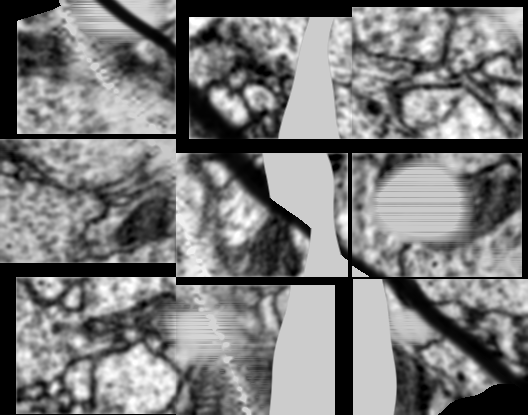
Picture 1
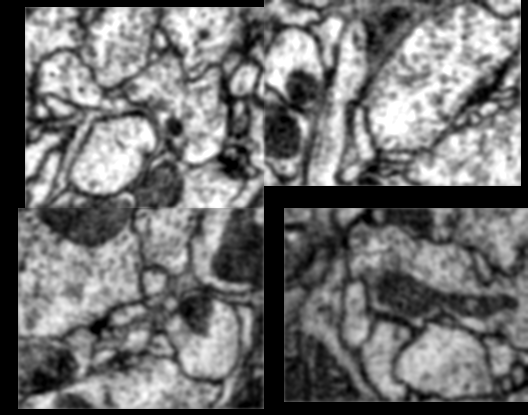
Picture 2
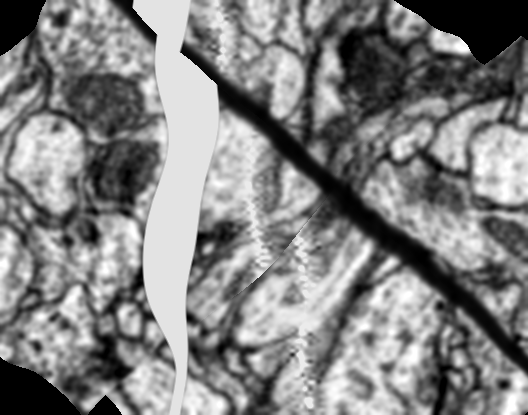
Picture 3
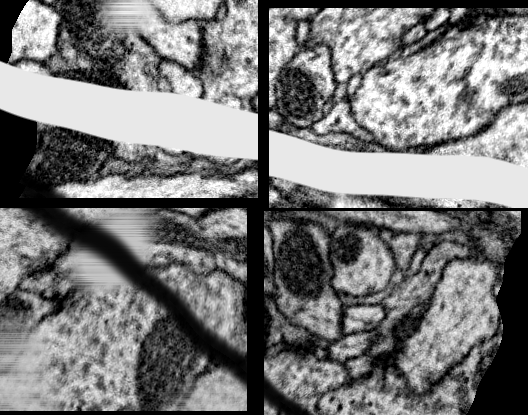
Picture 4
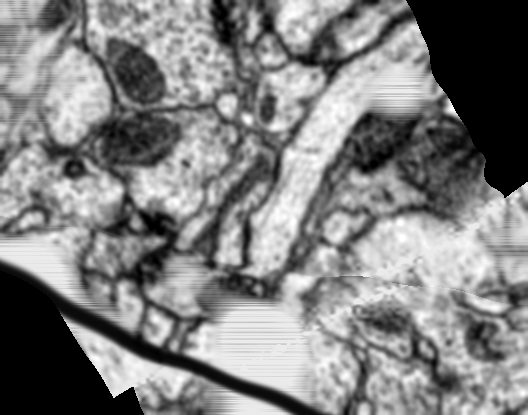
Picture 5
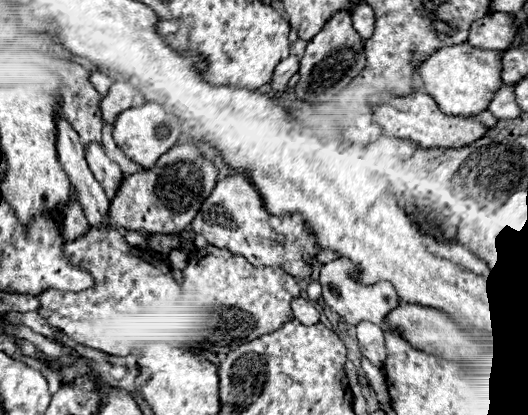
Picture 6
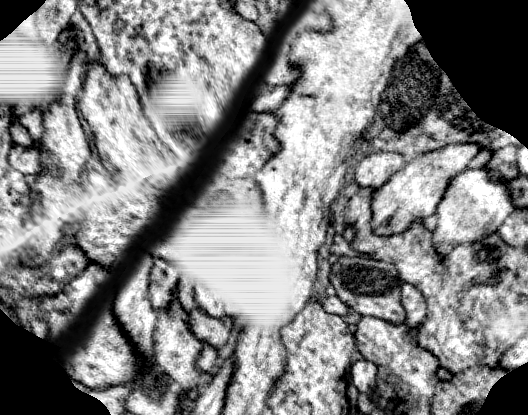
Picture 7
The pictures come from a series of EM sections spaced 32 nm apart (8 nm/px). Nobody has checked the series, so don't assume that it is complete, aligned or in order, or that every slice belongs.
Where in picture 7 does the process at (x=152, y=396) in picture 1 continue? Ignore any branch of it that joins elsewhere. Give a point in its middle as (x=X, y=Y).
(x=473, y=208)

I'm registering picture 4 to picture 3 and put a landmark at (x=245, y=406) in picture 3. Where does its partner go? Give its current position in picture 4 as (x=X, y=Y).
(x=452, y=244)

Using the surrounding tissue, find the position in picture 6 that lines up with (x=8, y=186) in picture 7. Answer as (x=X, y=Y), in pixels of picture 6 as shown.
(x=32, y=396)

